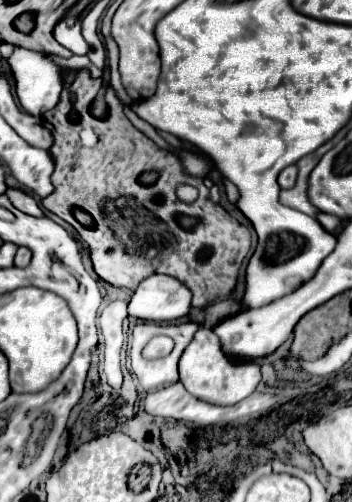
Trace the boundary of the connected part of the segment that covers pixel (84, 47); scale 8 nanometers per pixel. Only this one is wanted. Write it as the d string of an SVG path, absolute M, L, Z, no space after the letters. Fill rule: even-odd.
M80 18L70 20L70 22L62 20L54 28L54 38L58 42L62 42L62 46L66 46L68 50L72 50L74 54L86 54L88 52L88 44L84 42L84 38L80 34L80 26L82 26Z

